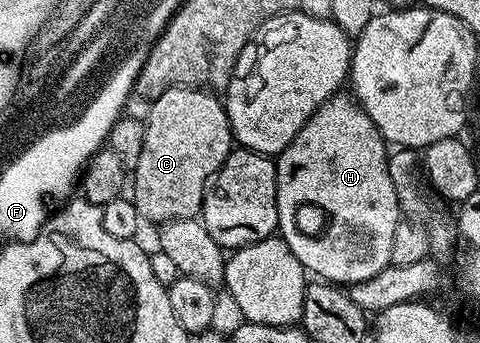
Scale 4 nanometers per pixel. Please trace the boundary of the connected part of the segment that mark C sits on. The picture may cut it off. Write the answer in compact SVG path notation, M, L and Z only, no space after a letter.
M175 86L171 90L166 90L160 98L154 99L150 103L151 111L145 114L145 148L141 148L141 160L137 160L137 164L133 167L133 186L135 182L135 194L133 193L133 201L140 219L147 218L154 224L162 224L172 222L173 220L181 220L182 218L195 218L202 211L203 197L207 194L207 188L212 178L218 170L225 164L225 160L230 156L233 149L233 139L231 137L231 125L227 119L227 107L222 101L219 102L214 93L208 92L202 88L194 86Z

